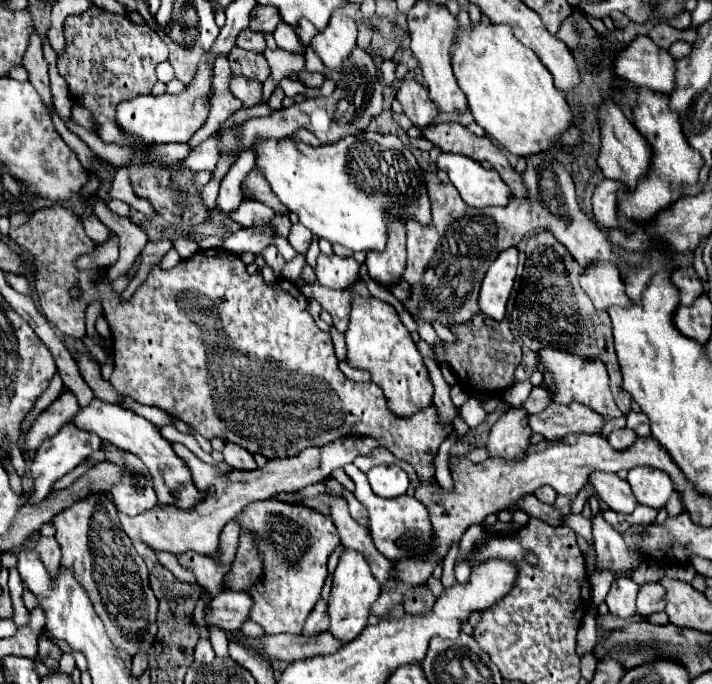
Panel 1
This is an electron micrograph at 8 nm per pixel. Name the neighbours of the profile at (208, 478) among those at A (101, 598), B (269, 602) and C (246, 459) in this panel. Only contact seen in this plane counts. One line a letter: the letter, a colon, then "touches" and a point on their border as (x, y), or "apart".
A: touches (122, 527)
B: touches (251, 502)
C: touches (246, 470)

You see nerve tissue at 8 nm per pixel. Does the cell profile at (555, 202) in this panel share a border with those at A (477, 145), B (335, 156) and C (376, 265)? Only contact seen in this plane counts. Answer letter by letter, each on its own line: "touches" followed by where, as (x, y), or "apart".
A: touches (526, 188)
B: touches (429, 205)
C: touches (405, 250)

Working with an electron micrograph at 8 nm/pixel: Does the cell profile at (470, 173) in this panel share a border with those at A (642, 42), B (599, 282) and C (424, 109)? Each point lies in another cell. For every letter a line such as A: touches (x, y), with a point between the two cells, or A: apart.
A: apart
B: apart
C: apart

